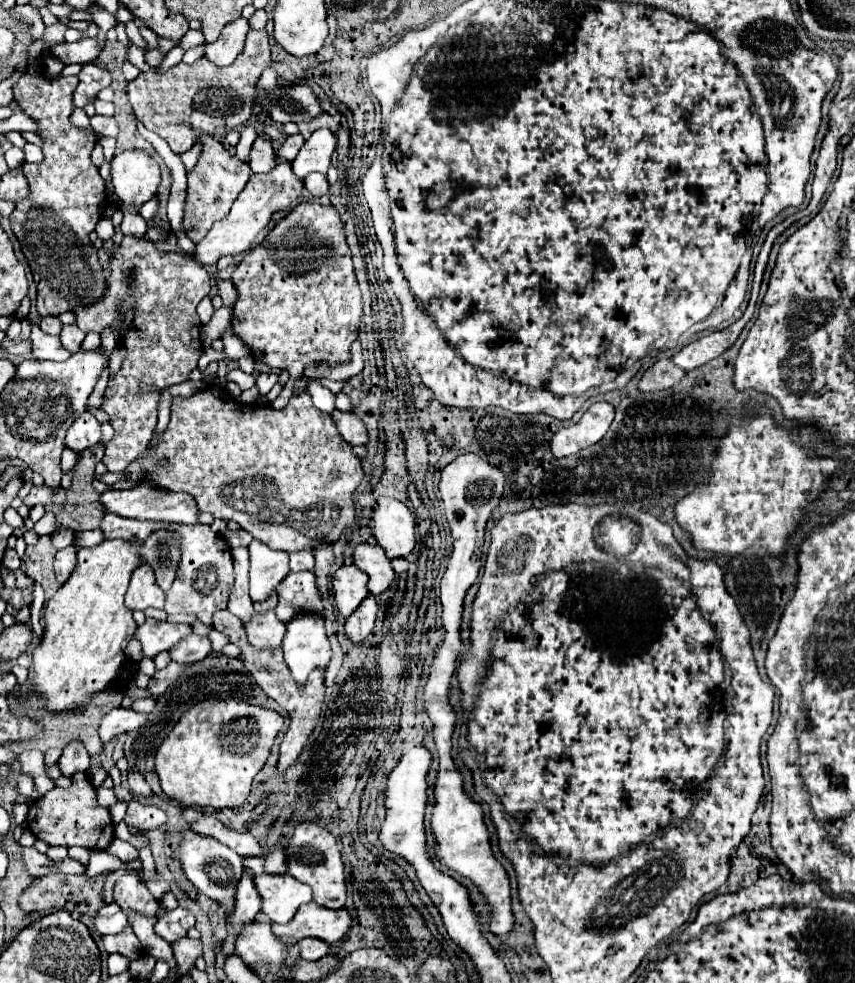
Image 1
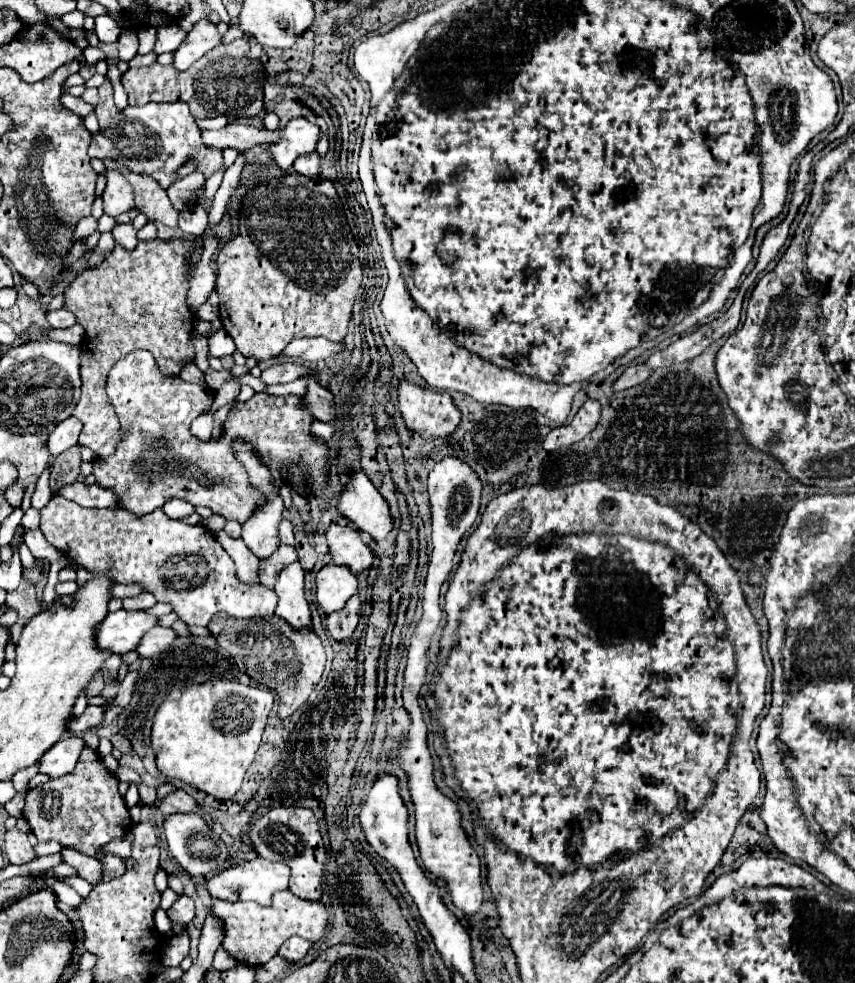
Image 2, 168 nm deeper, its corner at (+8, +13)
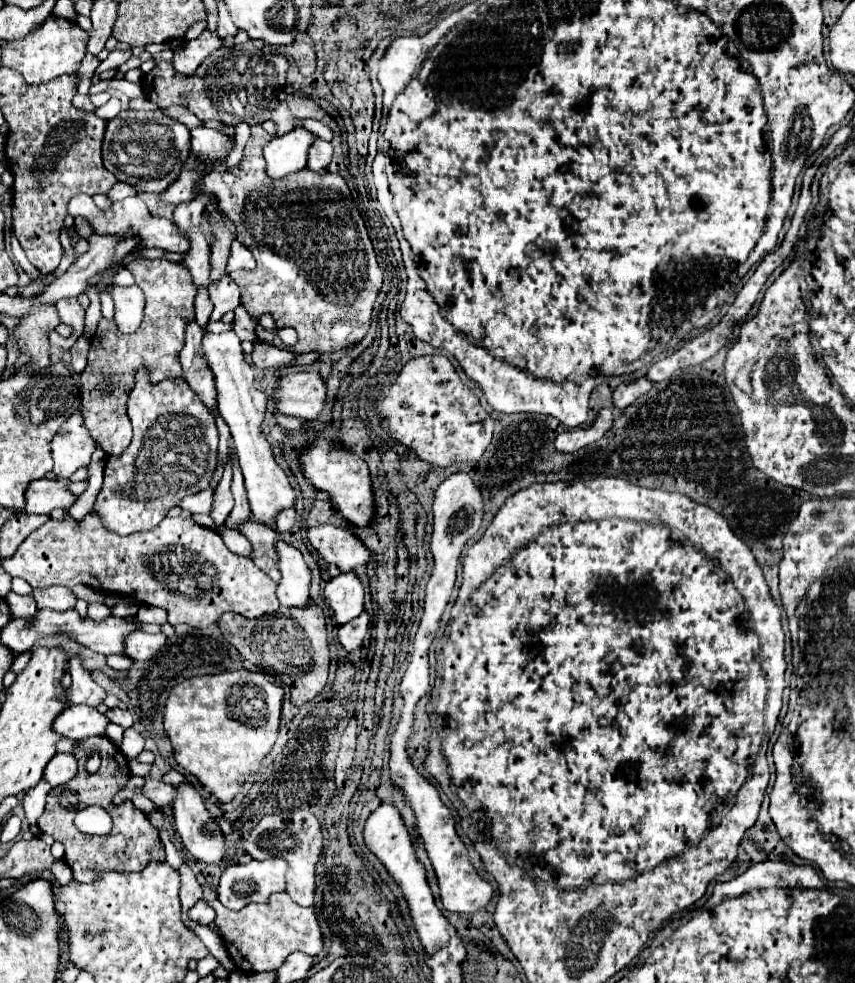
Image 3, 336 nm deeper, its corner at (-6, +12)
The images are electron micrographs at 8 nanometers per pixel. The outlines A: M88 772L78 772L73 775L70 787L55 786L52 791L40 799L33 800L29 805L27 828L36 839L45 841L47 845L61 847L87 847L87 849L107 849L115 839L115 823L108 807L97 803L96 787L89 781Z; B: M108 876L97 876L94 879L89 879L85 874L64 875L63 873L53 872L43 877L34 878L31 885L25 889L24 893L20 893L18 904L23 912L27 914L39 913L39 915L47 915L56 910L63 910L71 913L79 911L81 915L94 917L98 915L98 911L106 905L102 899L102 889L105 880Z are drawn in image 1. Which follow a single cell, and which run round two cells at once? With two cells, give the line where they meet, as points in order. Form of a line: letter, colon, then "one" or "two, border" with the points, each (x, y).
A: one
B: one

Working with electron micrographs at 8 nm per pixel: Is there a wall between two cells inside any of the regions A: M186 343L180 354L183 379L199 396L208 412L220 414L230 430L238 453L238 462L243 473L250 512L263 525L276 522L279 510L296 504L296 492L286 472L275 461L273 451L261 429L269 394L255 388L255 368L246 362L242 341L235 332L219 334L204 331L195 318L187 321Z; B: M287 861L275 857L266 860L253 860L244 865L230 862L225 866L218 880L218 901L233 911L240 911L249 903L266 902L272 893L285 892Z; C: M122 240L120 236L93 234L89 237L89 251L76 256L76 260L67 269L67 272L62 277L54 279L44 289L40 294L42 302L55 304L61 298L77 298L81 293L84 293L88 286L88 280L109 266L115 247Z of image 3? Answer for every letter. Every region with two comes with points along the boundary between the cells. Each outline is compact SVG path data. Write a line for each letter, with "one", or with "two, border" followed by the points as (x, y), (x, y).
A: two, border (205, 331), (202, 334), (200, 346), (203, 360), (214, 380), (217, 412)
B: one
C: one

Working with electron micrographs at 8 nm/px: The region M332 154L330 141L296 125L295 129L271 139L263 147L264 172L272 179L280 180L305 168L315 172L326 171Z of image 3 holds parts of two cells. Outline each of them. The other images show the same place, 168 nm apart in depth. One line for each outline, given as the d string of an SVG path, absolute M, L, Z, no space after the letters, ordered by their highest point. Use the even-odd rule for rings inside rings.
M296 125L295 129L282 137L271 139L263 147L263 158L266 162L264 172L272 179L280 180L286 175L305 169L308 151L315 137L307 129Z
M315 137L307 156L307 169L315 172L326 171L331 162L333 147L330 141Z

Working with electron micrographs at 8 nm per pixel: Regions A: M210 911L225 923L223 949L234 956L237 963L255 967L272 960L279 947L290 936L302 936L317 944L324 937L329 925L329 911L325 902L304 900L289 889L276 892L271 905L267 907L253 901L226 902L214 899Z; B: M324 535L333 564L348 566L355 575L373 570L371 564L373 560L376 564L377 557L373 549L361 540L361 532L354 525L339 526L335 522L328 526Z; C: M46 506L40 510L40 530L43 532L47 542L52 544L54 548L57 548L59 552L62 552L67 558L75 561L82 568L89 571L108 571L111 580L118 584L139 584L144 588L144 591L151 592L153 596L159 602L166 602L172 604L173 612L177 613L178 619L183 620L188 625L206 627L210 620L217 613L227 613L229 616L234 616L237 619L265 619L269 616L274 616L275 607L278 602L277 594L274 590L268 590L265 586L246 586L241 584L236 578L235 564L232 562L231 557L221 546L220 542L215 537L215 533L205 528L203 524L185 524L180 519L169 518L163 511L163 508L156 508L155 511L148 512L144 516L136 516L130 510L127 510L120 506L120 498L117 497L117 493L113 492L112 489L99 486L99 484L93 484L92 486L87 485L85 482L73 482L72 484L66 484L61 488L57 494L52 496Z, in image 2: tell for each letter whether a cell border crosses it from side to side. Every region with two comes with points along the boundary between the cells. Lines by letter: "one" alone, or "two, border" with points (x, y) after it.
A: one
B: one
C: two, border (57, 495), (85, 507), (114, 507), (119, 505)

